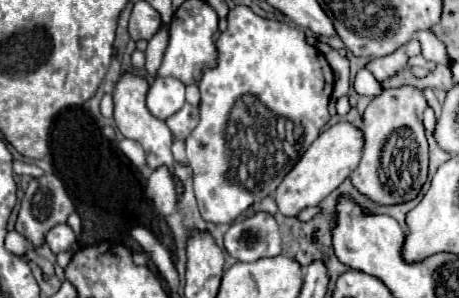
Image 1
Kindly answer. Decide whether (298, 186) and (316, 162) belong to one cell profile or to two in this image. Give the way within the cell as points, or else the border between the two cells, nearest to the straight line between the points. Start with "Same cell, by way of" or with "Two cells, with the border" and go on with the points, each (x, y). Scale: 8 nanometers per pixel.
Same cell, by way of (309, 174)

